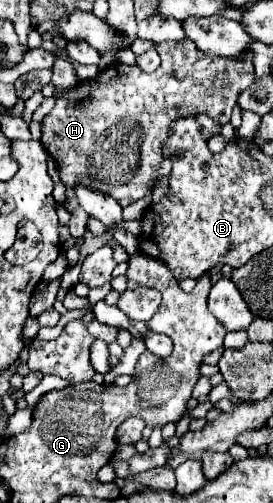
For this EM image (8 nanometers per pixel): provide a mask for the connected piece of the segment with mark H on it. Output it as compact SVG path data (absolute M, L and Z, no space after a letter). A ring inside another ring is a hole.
M189 38L181 40L181 42L161 42L159 44L159 56L161 56L161 66L153 72L153 74L147 74L143 72L139 66L127 66L127 64L121 64L121 62L115 62L111 66L107 66L97 78L93 80L85 80L85 82L79 82L77 86L69 88L69 90L55 90L55 108L43 118L41 126L43 126L43 144L47 148L47 152L51 152L51 156L55 158L57 166L59 166L59 176L61 176L61 182L65 186L87 186L87 188L99 188L99 190L107 190L111 194L117 194L117 198L121 198L123 194L123 188L125 188L125 202L129 204L129 200L139 200L139 198L145 198L151 194L151 190L155 188L155 170L157 166L163 162L163 156L161 156L161 142L165 142L165 134L169 134L169 126L173 124L173 118L183 118L183 116L193 116L193 114L209 114L209 118L213 118L213 122L217 124L225 124L229 122L231 118L231 110L233 106L237 104L237 98L239 94L249 88L254 82L254 66L253 66L253 50L249 48L249 54L245 54L245 58L241 58L243 62L229 62L227 58L209 58L207 54L201 54L201 50L197 50L193 46L193 42L189 42Z

